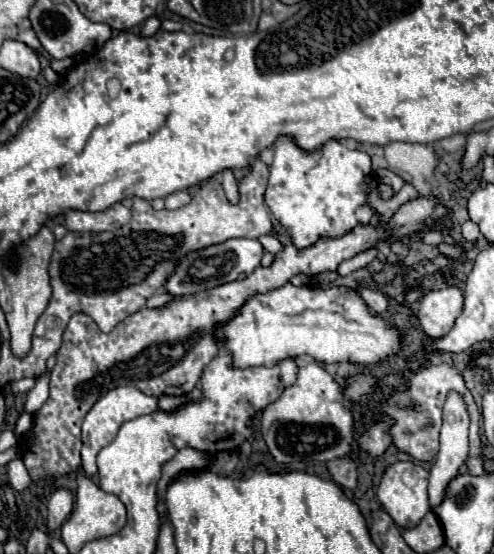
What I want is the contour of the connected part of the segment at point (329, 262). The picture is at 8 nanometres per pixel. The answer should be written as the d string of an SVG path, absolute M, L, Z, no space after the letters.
M273 220L273 231L285 248L275 254L275 260L269 268L259 266L243 280L227 282L189 296L177 296L161 308L141 308L109 334L101 332L97 324L85 314L75 314L69 320L63 334L63 344L55 354L57 364L51 370L49 400L39 412L35 412L31 438L21 446L23 462L33 480L45 476L59 478L75 472L81 466L81 422L83 416L91 410L91 404L95 404L95 400L101 396L101 390L111 390L111 384L113 388L131 384L141 392L157 398L163 394L185 394L187 390L193 390L201 378L203 368L223 348L223 342L215 336L217 328L227 324L249 298L281 288L297 274L317 276L327 270L337 270L341 262L353 258L369 246L375 246L387 236L385 226L367 224L363 228L355 228L355 232L349 232L339 240L317 240L311 248L297 250L291 246L287 230L277 220Z

